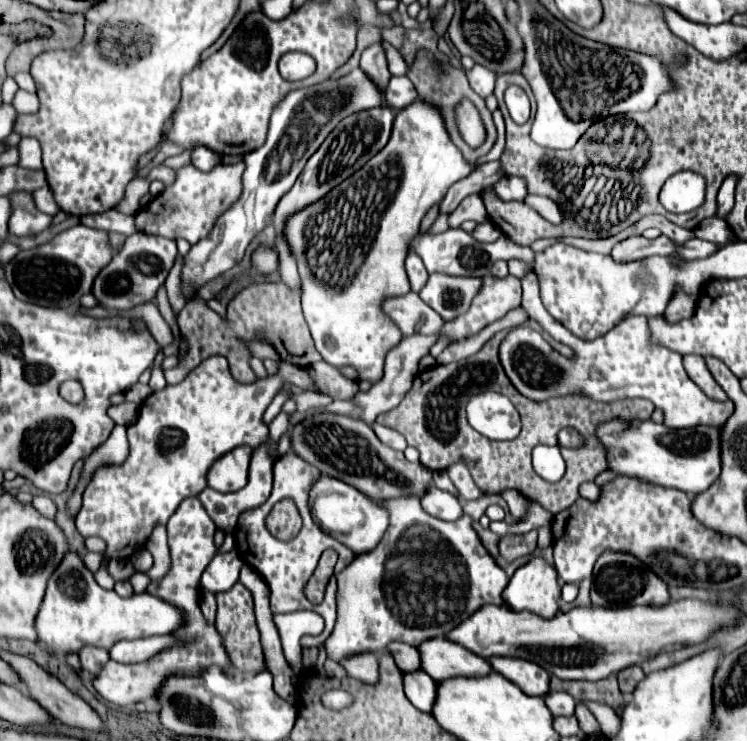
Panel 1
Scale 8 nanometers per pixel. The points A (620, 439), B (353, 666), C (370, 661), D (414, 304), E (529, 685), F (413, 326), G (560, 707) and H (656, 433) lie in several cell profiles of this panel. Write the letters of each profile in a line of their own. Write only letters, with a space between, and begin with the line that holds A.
A H
B C
D F
E
G

